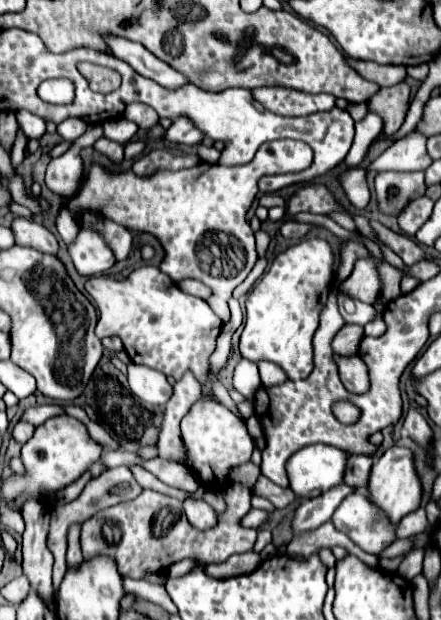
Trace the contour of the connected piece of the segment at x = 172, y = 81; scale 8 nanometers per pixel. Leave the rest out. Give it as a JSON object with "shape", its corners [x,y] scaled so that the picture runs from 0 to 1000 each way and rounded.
{"shape":[[[252,60],[247,79],[261,92],[293,102],[315,121],[329,121],[333,127],[347,127],[351,134],[370,137],[374,144],[406,144],[406,140],[429,134],[429,127],[415,118],[406,118],[401,111],[379,105],[374,98],[356,95],[320,69],[302,69],[302,66],[279,63],[279,60],[270,60],[270,63]]]}

